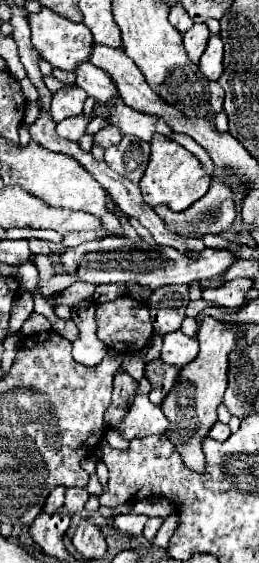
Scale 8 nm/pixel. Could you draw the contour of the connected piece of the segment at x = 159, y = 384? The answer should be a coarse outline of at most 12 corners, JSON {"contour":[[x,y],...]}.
{"contour":[[162,360],[146,364],[152,382],[148,398],[160,406],[176,386],[178,366]]}

